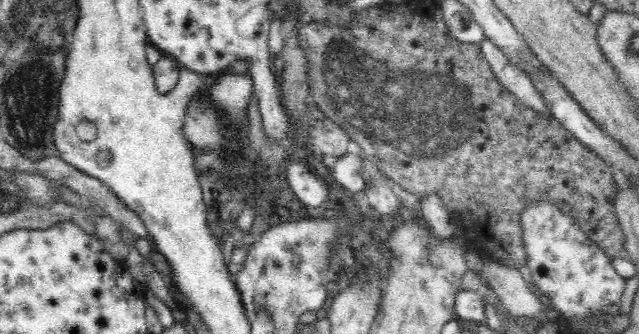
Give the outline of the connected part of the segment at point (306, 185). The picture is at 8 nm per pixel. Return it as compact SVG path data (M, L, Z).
M304 161L290 163L286 176L290 188L302 204L313 207L328 204L327 183L318 175L314 175Z

